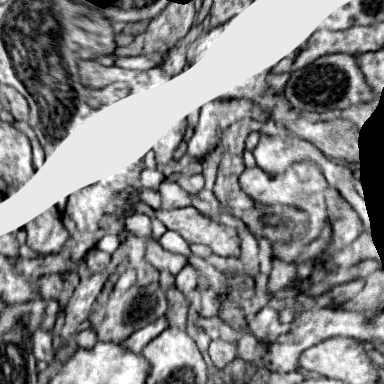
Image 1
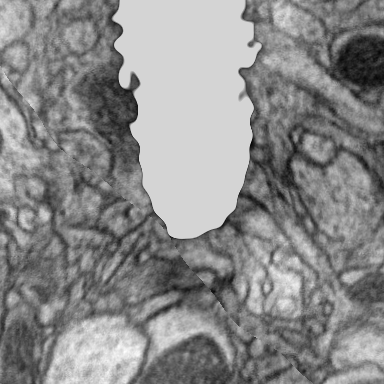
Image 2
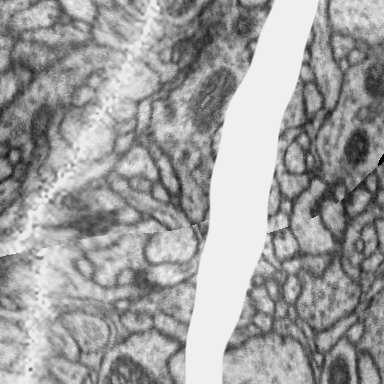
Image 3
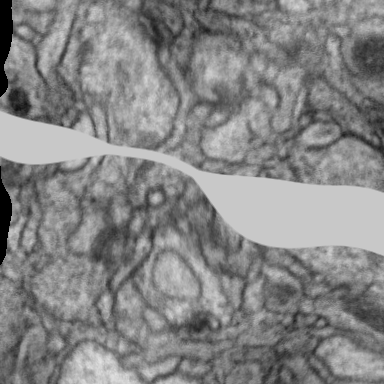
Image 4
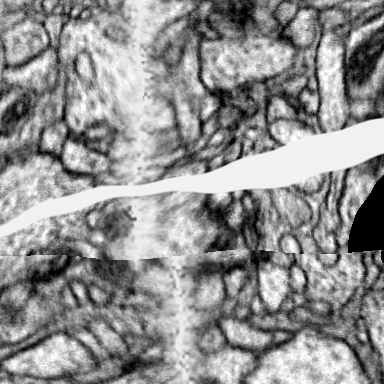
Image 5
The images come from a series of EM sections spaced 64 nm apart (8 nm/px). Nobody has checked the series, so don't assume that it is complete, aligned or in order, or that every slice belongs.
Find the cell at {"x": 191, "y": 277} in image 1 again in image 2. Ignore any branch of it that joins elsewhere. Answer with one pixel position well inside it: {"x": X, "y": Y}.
{"x": 239, "y": 283}

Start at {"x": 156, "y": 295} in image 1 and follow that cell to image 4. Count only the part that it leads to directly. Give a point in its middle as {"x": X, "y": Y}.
{"x": 157, "y": 347}

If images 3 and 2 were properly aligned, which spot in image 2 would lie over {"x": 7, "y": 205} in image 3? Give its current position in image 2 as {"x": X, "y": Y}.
{"x": 295, "y": 189}

